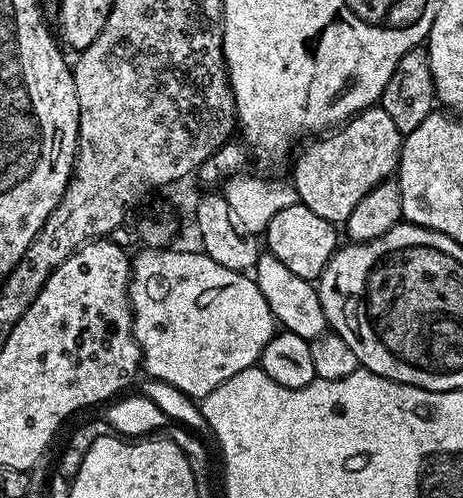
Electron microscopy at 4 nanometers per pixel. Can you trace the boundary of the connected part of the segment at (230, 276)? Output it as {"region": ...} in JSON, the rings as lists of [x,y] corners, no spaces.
{"region":[[[144,248],[140,255],[132,258],[132,279],[128,285],[128,299],[132,305],[132,331],[140,346],[143,373],[149,379],[164,381],[193,400],[203,400],[210,392],[214,392],[214,388],[218,388],[218,384],[230,380],[230,376],[238,376],[238,372],[243,370],[252,370],[259,363],[266,344],[270,344],[270,340],[278,333],[278,323],[270,312],[270,304],[266,304],[266,296],[262,296],[255,277],[238,270],[222,268],[222,264],[214,264],[214,260],[210,260],[206,253],[191,254],[188,250],[172,249]]]}

